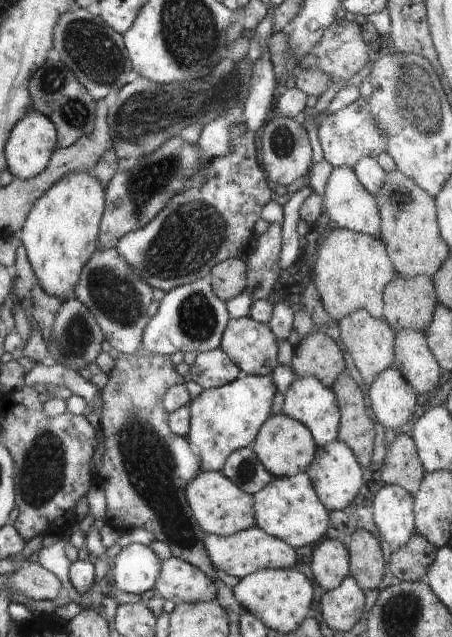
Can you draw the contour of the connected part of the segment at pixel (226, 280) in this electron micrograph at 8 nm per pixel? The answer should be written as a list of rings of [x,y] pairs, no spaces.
[[[228,258],[214,265],[209,274],[214,294],[224,302],[240,296],[246,289],[247,273],[248,266],[244,259]]]

